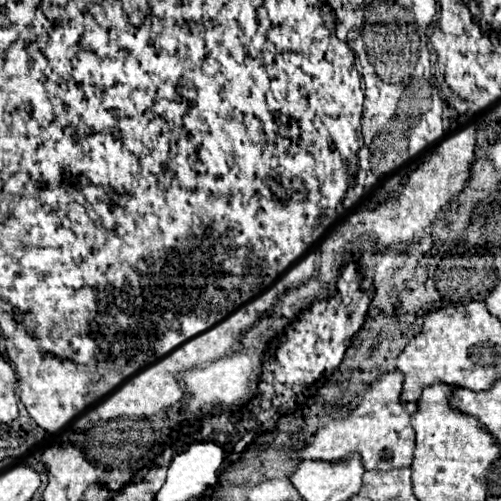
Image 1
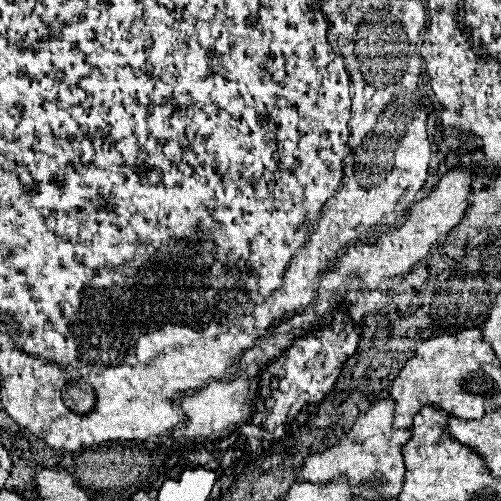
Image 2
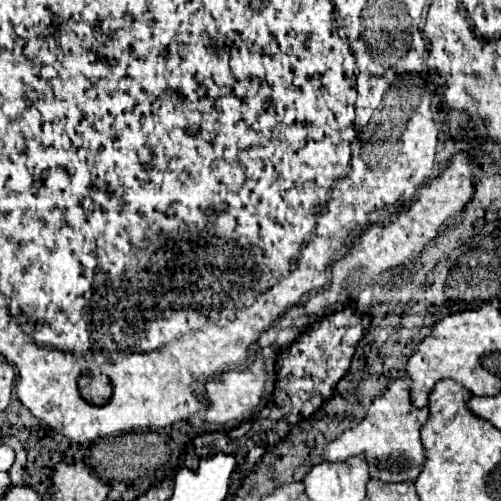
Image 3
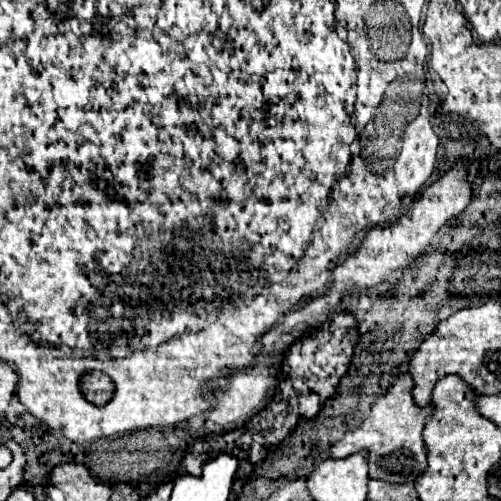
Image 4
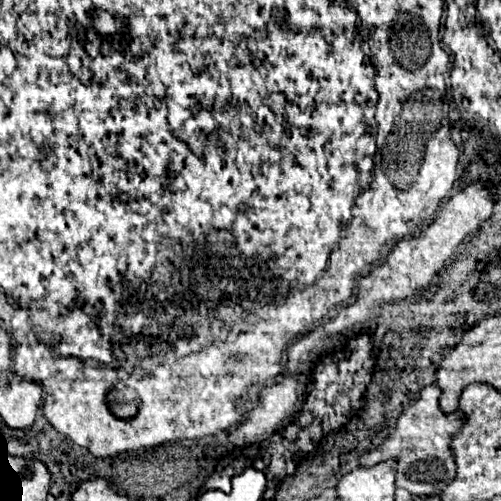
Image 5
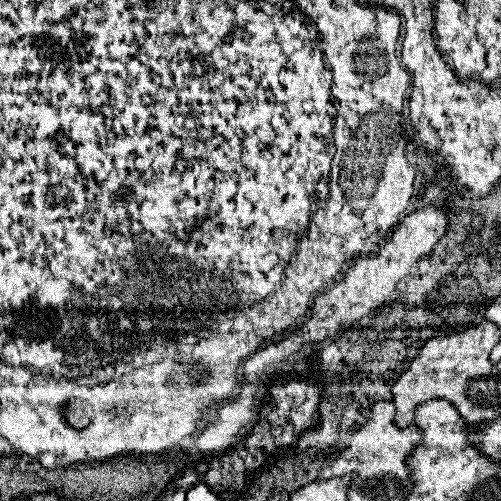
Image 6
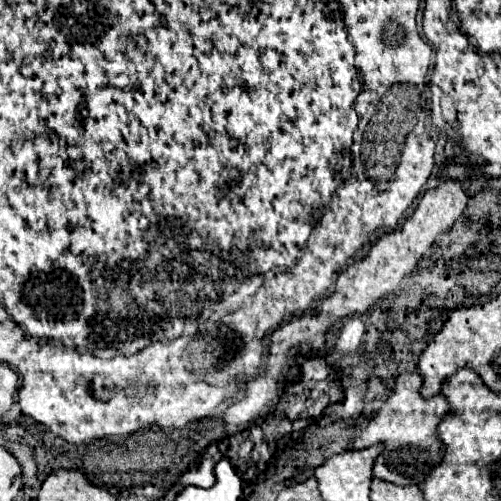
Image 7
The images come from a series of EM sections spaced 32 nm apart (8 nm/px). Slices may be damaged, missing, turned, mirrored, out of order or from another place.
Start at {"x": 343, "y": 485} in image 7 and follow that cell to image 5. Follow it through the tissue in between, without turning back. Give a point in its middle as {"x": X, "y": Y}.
{"x": 368, "y": 494}

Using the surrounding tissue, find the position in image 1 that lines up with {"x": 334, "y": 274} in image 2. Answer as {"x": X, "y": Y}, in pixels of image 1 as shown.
{"x": 337, "y": 244}

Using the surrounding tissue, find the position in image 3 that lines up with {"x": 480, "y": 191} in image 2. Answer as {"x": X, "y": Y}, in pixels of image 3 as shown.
{"x": 488, "y": 168}

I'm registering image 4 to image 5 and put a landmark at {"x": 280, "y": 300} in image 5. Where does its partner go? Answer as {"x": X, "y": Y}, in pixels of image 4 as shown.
{"x": 257, "y": 288}

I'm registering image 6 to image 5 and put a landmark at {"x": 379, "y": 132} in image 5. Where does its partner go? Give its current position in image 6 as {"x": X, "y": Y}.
{"x": 336, "y": 148}

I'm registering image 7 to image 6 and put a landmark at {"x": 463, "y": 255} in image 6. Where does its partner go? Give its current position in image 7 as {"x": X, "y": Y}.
{"x": 485, "y": 227}

